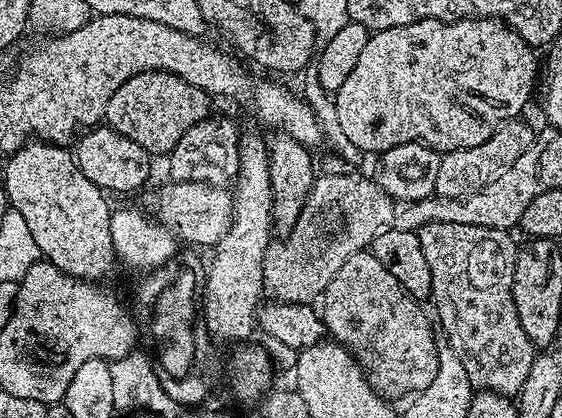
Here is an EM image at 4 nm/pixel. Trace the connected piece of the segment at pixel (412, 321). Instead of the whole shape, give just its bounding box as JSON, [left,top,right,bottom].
[319,250,439,398]

